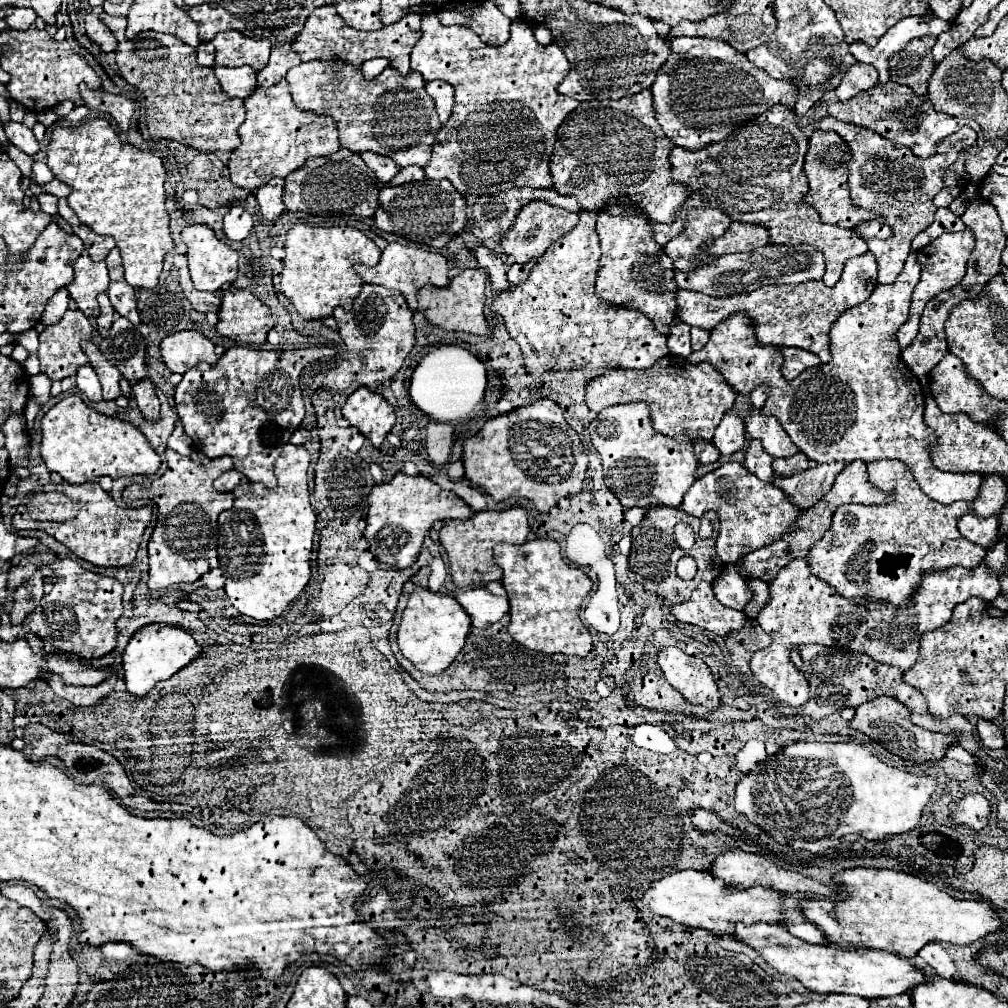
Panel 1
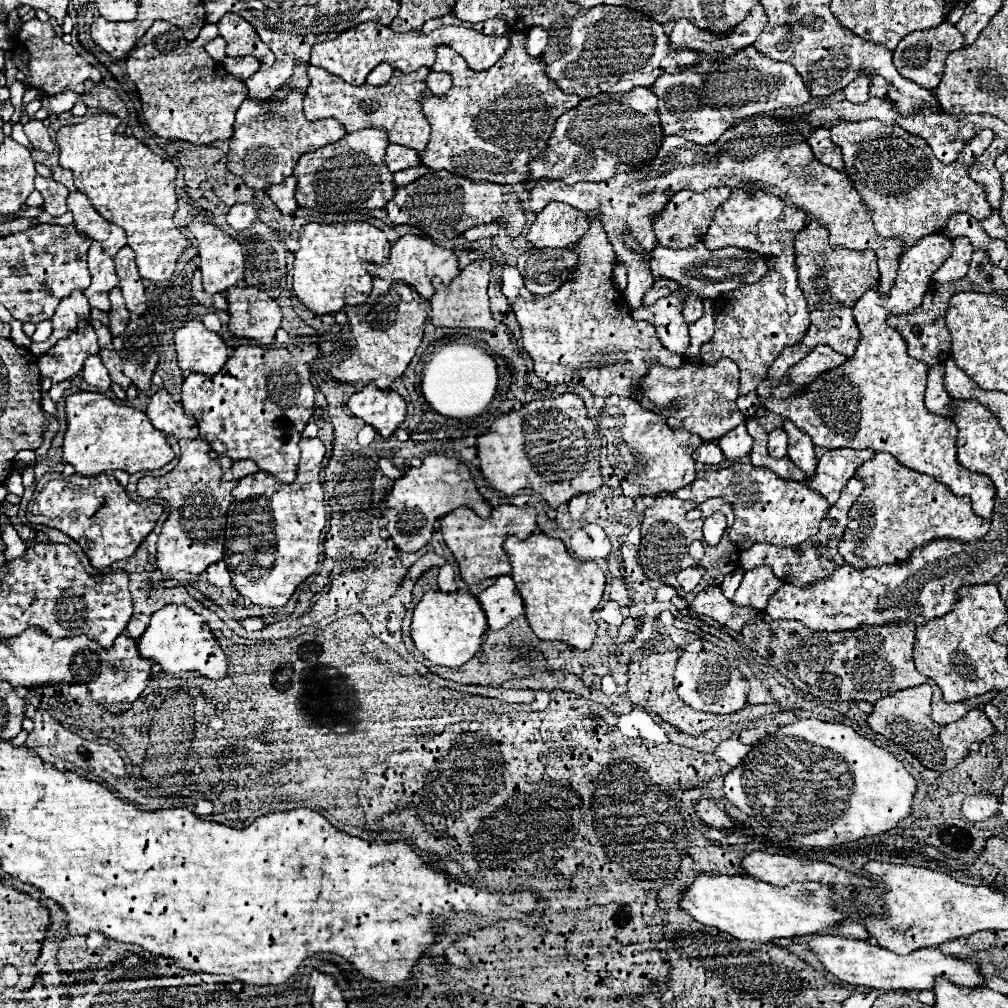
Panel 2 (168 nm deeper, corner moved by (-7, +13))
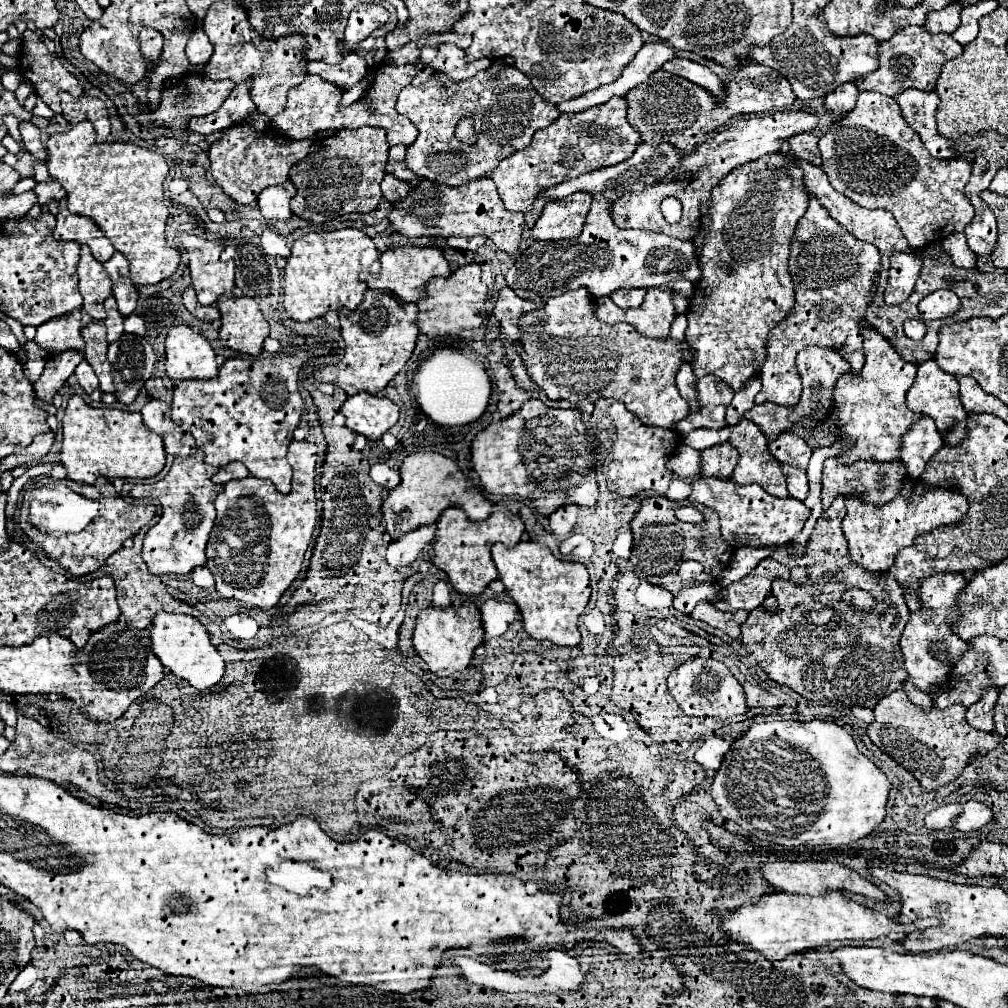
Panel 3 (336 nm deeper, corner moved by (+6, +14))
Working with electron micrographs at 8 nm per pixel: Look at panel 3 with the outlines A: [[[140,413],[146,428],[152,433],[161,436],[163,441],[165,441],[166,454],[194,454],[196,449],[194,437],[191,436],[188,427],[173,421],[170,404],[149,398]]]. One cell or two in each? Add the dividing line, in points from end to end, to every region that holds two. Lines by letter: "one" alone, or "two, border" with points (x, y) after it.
A: one

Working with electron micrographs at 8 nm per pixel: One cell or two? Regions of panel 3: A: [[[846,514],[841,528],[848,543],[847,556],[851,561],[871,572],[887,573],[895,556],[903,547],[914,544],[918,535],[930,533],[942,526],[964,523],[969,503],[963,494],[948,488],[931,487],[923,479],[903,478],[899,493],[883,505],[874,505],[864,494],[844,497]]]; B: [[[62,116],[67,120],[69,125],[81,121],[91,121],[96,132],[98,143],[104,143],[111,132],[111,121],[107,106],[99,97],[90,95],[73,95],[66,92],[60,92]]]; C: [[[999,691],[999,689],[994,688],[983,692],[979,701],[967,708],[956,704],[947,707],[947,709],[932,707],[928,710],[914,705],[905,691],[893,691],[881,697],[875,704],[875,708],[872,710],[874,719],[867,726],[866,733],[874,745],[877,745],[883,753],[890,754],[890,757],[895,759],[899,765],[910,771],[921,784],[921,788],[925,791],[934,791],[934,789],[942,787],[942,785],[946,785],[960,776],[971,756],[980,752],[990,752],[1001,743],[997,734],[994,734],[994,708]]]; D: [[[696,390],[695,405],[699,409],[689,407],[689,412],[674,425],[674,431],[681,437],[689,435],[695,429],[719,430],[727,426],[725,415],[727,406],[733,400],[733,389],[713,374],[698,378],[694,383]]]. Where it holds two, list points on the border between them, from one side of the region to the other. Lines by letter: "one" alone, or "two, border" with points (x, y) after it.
A: one
B: one
C: two, border (966, 708), (964, 716), (973, 726), (993, 732)
D: one

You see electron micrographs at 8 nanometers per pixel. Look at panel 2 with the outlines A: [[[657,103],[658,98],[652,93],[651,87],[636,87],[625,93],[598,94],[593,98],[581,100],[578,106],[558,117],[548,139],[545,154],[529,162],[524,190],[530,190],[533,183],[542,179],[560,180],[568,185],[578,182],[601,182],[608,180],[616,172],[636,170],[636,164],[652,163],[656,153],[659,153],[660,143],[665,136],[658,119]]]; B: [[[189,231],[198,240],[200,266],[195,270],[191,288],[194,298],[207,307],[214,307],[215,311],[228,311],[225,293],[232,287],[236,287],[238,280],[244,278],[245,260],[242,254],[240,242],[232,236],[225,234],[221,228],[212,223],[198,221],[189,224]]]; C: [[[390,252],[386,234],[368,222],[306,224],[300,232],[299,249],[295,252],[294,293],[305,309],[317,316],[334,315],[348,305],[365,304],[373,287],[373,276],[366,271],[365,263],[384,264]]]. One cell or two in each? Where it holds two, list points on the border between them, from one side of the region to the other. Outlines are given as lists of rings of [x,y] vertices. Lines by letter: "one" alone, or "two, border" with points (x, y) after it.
A: one
B: two, border (199, 268), (202, 287), (208, 293), (224, 293)
C: one

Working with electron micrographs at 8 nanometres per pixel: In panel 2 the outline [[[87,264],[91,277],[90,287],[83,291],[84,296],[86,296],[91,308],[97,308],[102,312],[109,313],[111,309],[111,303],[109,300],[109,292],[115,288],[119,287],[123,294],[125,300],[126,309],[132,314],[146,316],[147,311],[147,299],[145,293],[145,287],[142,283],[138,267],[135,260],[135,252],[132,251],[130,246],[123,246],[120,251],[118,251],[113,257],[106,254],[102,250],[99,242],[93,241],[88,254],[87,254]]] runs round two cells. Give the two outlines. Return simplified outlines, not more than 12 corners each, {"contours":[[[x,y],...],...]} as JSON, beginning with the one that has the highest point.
{"contours":[[[93,241],[87,254],[91,308],[109,313],[119,285],[114,259]],[[130,246],[113,256],[126,309],[146,316],[147,299]]]}

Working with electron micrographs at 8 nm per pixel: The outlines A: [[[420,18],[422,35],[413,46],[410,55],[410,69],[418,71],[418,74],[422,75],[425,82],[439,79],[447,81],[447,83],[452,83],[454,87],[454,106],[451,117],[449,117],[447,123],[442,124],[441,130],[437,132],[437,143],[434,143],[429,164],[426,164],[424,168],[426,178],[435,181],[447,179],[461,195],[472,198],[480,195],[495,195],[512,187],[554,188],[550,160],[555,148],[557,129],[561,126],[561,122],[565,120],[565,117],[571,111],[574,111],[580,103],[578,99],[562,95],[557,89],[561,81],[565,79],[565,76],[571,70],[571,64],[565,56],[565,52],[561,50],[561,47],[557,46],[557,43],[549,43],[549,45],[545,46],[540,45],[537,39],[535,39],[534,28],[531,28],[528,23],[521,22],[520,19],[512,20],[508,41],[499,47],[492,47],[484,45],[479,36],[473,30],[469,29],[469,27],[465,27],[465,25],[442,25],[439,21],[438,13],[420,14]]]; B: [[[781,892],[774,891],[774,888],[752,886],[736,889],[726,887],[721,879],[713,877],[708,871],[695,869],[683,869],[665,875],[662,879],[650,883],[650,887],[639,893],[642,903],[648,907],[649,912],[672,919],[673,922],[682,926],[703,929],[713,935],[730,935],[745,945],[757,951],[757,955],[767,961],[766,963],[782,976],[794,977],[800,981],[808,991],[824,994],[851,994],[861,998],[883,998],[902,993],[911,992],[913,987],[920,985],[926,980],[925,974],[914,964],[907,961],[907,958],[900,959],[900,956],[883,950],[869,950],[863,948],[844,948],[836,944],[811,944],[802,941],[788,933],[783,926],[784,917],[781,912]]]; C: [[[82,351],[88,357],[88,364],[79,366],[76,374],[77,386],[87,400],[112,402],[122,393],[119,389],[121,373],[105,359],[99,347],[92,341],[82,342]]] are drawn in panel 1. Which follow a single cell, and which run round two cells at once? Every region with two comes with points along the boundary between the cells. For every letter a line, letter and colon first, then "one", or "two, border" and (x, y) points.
A: one
B: two, border (782, 925), (760, 921), (746, 925), (739, 921), (735, 925), (734, 935)
C: two, border (89, 363), (99, 381), (102, 399)

